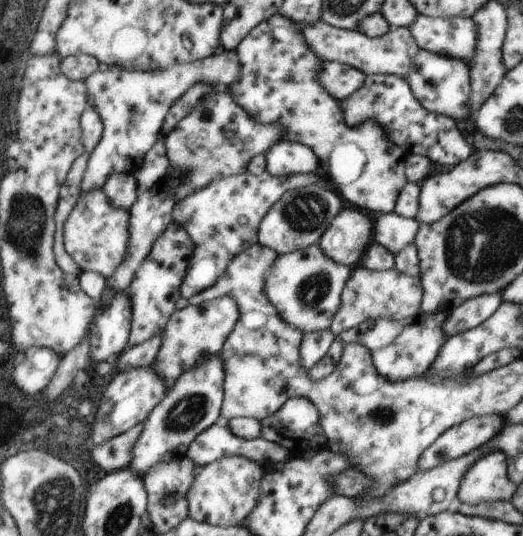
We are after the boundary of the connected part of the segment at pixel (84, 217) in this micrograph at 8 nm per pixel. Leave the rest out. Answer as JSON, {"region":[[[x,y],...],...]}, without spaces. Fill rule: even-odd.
{"region":[[[103,188],[89,190],[87,194],[79,194],[73,210],[69,212],[63,226],[63,248],[75,266],[83,272],[83,276],[109,278],[117,268],[121,268],[121,260],[125,260],[129,242],[129,210],[113,208],[109,196],[103,194]]]}

